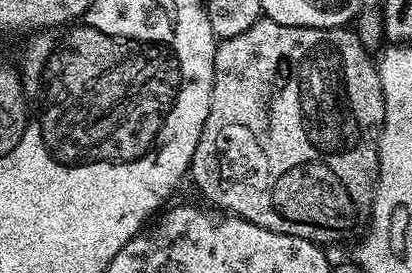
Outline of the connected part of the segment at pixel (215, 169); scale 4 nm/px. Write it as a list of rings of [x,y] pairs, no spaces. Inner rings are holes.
[[[268,17],[252,24],[248,32],[240,32],[240,36],[221,39],[214,47],[214,79],[210,107],[202,135],[196,144],[196,152],[190,161],[189,181],[194,181],[199,192],[222,209],[219,211],[237,214],[237,217],[247,218],[257,226],[277,227],[279,234],[294,233],[301,238],[309,238],[311,242],[327,244],[326,242],[340,241],[342,234],[350,234],[358,229],[361,231],[369,223],[370,209],[374,207],[374,188],[378,185],[378,141],[386,115],[378,67],[375,59],[370,59],[370,54],[371,51],[359,40],[353,29],[341,26],[333,26],[330,30],[285,26],[276,24]],[[278,214],[284,221],[294,223],[278,224]]]

